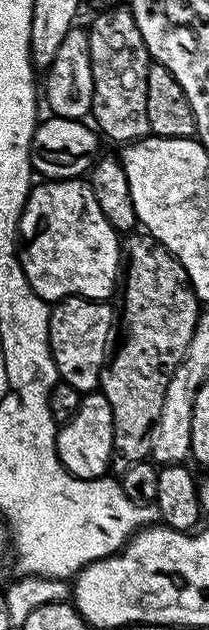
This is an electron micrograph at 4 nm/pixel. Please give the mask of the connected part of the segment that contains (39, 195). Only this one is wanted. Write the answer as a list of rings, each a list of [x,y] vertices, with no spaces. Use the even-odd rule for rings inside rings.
[[[45,179],[40,182],[42,185],[34,184],[29,190],[29,198],[25,200],[25,205],[21,209],[21,220],[17,223],[17,235],[19,238],[19,260],[21,270],[27,279],[27,283],[46,303],[56,303],[64,297],[89,297],[92,301],[110,300],[109,296],[113,293],[113,288],[119,285],[119,266],[121,260],[121,245],[119,244],[119,233],[113,229],[111,223],[103,215],[99,203],[92,194],[92,187],[81,179]]]

